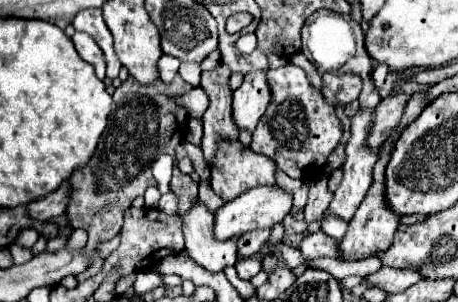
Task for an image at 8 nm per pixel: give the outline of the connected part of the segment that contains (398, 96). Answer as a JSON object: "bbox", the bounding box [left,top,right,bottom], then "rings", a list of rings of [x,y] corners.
{"bbox":[370,90,412,152],"rings":[[[398,90],[396,94],[390,94],[376,106],[376,120],[374,130],[370,130],[370,146],[374,146],[374,152],[378,152],[378,146],[390,138],[390,134],[398,128],[404,106],[412,98],[412,94],[406,94]]]}

